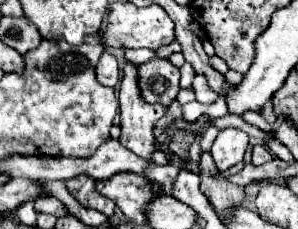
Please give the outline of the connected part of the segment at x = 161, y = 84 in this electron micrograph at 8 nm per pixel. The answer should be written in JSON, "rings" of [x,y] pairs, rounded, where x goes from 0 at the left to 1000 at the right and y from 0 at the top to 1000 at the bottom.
{"rings":[[[510,253],[463,297],[463,384],[477,384],[477,428],[537,454],[577,454],[604,402],[604,306],[564,262]]]}

